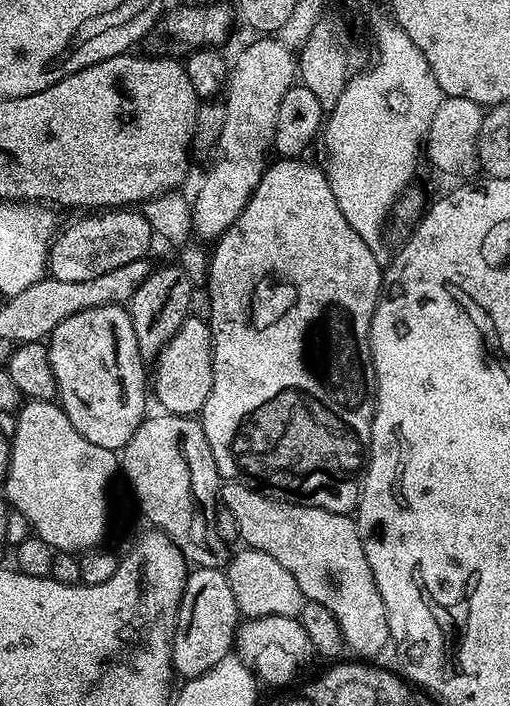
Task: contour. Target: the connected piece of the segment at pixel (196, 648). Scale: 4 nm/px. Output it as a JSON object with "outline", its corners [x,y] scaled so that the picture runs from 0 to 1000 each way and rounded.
{"outline":[[[378,803],[369,813],[369,822],[361,827],[361,840],[353,848],[353,863],[345,871],[345,891],[337,905],[337,949],[347,959],[375,960],[404,955],[435,932],[443,932],[457,922],[463,909],[463,891],[473,882],[475,874],[467,858],[459,853],[459,840],[451,837],[451,824],[445,814],[429,805]]]}

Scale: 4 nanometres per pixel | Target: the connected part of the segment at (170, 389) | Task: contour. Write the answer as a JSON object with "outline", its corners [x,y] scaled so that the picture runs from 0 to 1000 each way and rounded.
{"outline":[[[384,445],[357,456],[349,473],[325,484],[314,504],[302,511],[306,528],[296,528],[294,550],[302,567],[316,572],[324,585],[341,589],[382,591],[400,579],[404,564],[412,564],[416,545],[416,476],[406,452],[390,453]]]}

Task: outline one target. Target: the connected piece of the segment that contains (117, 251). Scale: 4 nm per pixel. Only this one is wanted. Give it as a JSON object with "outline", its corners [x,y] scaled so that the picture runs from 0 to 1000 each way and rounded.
{"outline":[[[204,297],[194,303],[173,303],[167,312],[141,317],[120,327],[104,339],[94,354],[94,385],[100,395],[122,399],[169,399],[192,394],[192,388],[208,388],[208,382],[231,382],[231,377],[247,377],[247,371],[280,368],[292,361],[290,350],[302,341],[302,330],[294,314],[275,297]]]}

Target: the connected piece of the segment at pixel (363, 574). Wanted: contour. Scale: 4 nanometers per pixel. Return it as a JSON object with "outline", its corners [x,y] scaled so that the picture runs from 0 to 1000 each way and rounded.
{"outline":[[[467,680],[433,684],[427,708],[459,728],[471,746],[471,765],[484,775],[514,779],[561,802],[561,807],[576,813],[576,824],[584,824],[596,848],[639,858],[639,864],[663,875],[675,911],[706,928],[700,931],[737,932],[729,929],[763,916],[757,858],[688,729],[539,708]]]}

